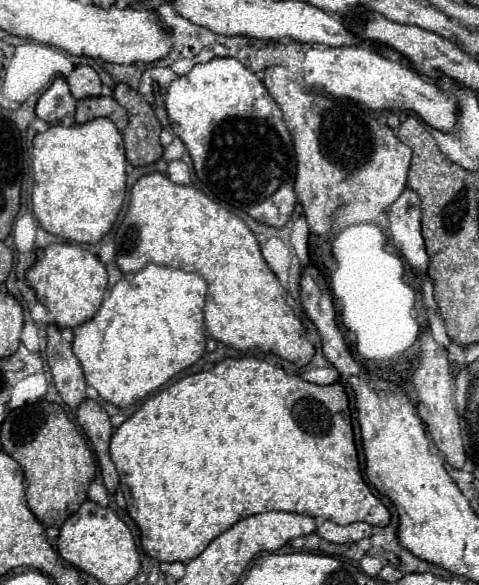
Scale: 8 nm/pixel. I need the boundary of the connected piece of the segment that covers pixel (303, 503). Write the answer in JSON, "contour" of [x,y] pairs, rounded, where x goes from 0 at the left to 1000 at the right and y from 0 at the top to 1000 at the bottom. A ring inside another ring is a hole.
{"contour":[[[530,609],[468,615],[476,619],[451,622],[438,636],[388,643],[305,680],[230,752],[267,879],[292,899],[292,930],[313,950],[338,961],[392,961],[501,885],[559,872],[672,882],[701,896],[814,894],[810,868],[777,844],[752,807],[714,655],[664,660]]]}

